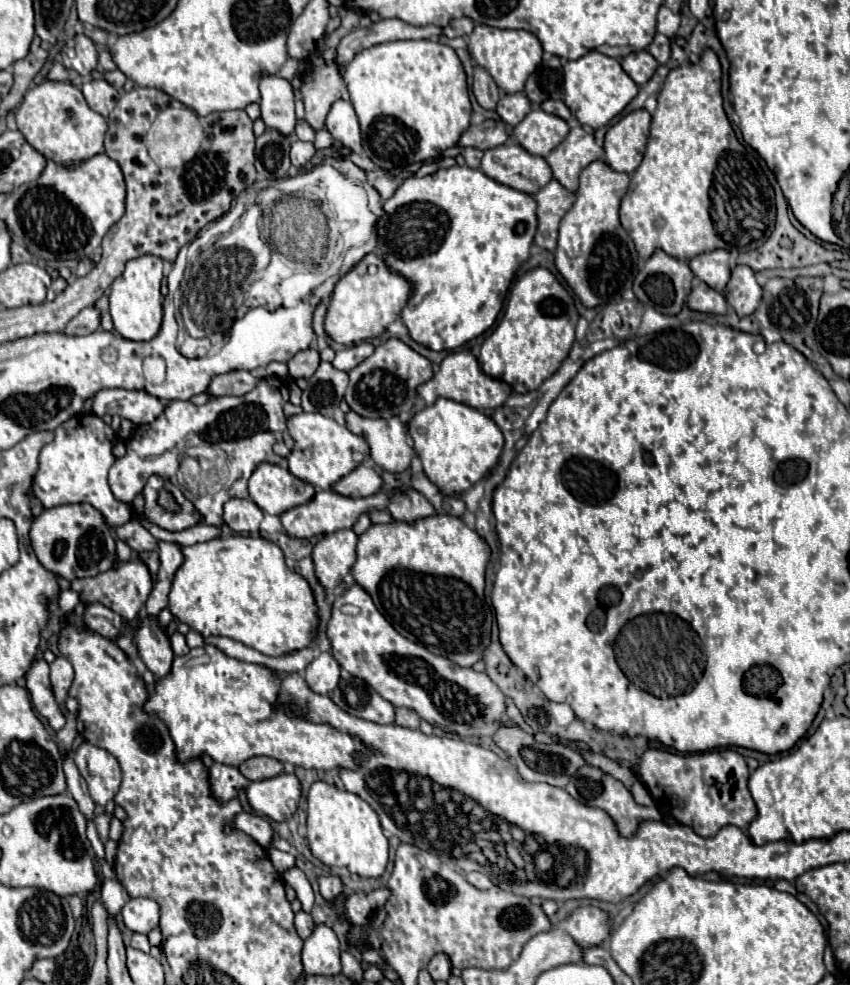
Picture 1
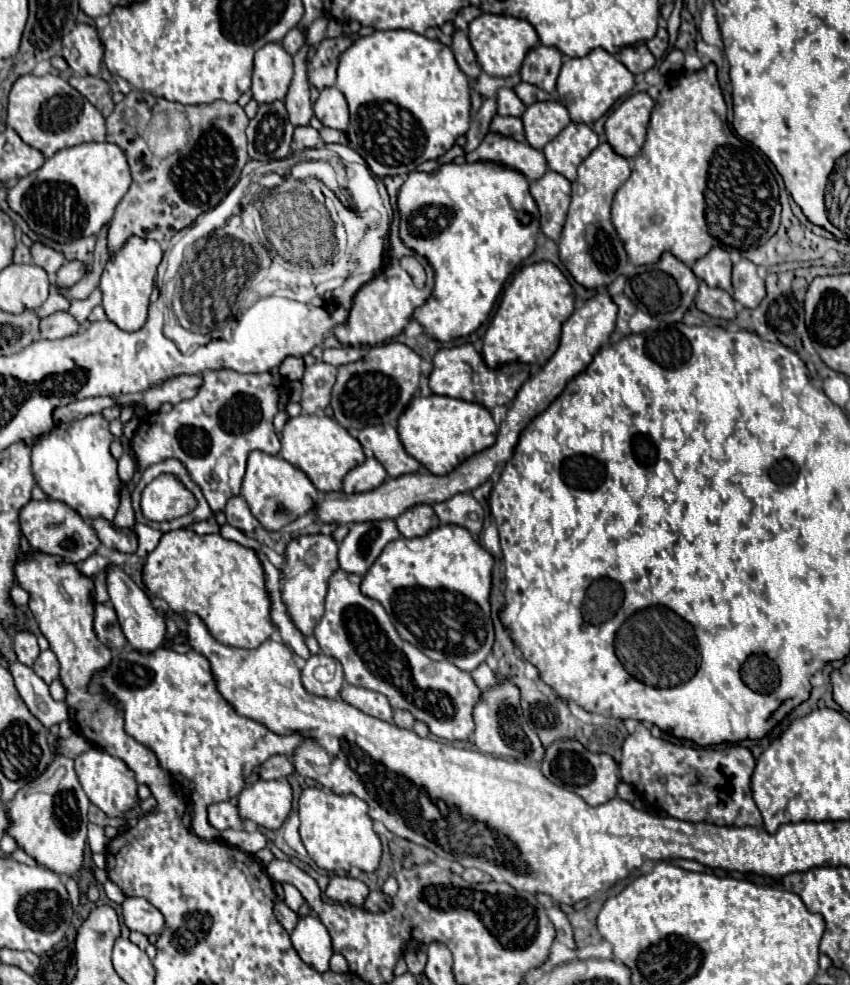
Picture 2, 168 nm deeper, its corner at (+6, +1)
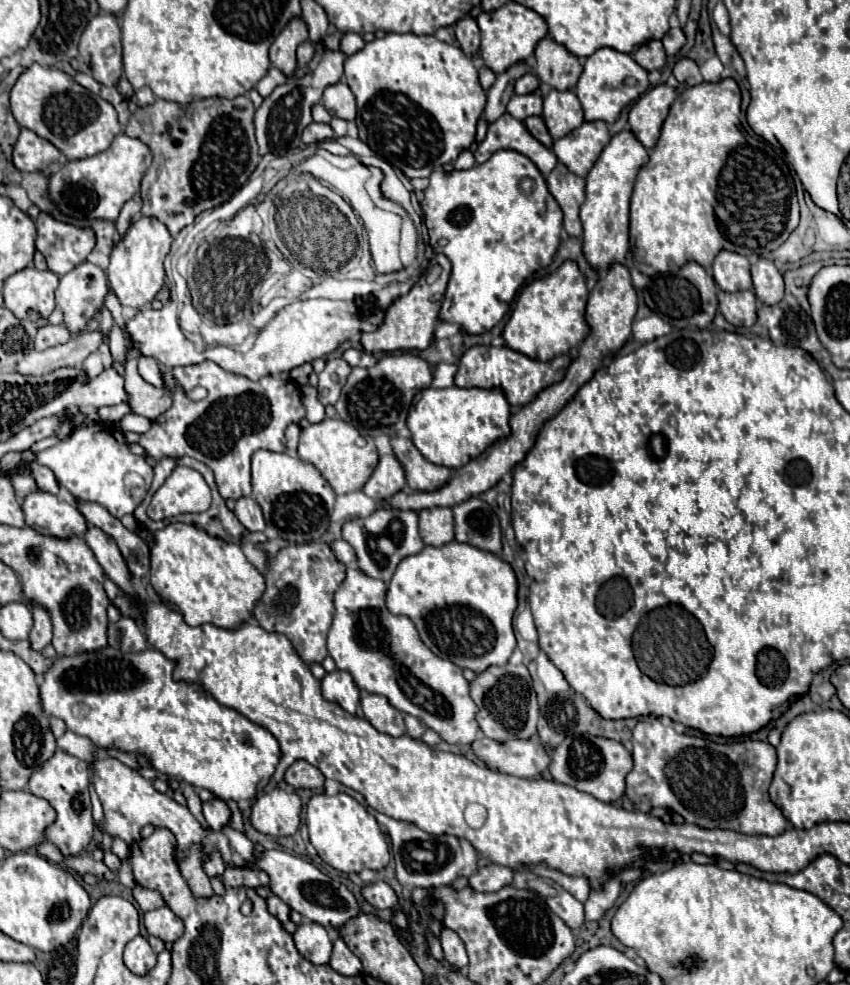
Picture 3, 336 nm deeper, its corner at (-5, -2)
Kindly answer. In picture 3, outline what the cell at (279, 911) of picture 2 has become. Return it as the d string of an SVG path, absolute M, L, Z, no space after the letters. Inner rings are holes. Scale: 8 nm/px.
M269 895L269 897L267 897L267 905L269 905L271 915L275 915L281 923L287 923L287 921L289 921L291 907L289 907L285 901L281 901L281 899L275 897L275 895Z

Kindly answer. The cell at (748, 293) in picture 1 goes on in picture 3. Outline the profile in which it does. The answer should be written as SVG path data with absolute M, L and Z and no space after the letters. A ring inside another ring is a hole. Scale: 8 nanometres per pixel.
M759 259L751 267L753 291L763 305L775 305L783 299L783 277L769 259Z

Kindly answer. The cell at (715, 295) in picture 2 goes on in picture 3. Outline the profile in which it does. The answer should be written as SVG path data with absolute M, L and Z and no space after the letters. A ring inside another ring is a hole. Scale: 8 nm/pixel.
M737 291L737 293L717 293L719 313L737 327L751 327L757 321L755 313L755 293L753 291Z

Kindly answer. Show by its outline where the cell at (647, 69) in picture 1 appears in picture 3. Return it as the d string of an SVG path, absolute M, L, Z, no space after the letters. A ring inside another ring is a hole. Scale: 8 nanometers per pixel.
M647 41L633 53L633 59L647 71L661 69L665 65L665 49L661 41Z

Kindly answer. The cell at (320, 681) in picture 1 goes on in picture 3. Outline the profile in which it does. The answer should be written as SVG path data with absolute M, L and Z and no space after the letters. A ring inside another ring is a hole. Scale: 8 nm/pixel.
M333 671L321 679L321 693L327 701L341 705L347 713L355 715L359 705L359 689L347 671Z

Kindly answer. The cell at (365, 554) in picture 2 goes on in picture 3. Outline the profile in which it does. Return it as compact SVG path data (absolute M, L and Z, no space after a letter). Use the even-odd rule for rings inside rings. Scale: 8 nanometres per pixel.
M375 511L365 519L353 519L343 525L343 539L357 553L357 567L369 577L389 583L399 559L423 549L417 529L417 513L413 511Z

